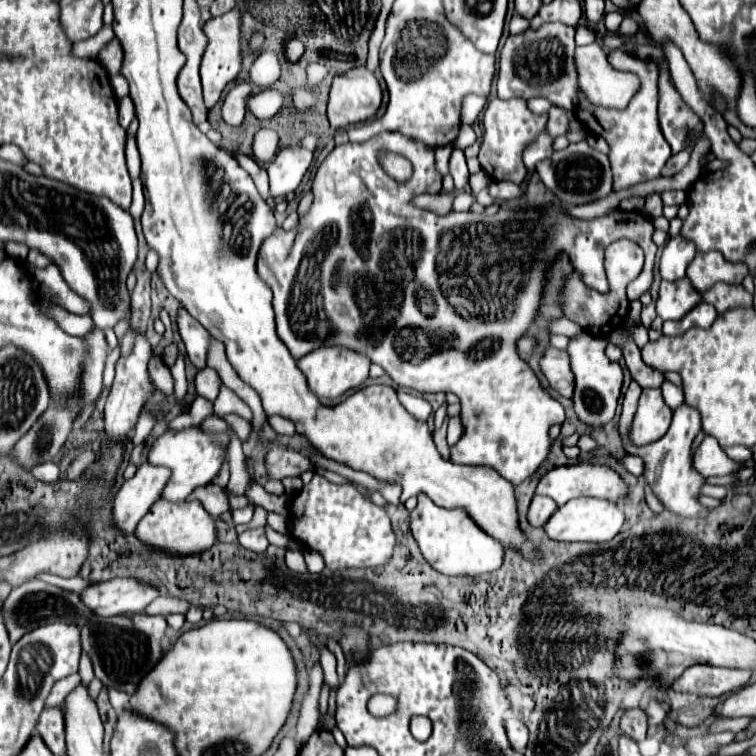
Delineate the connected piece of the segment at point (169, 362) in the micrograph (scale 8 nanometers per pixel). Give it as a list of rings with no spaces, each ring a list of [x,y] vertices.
[[[174,342],[166,344],[164,350],[162,350],[162,362],[164,362],[168,368],[172,368],[174,362],[176,362],[176,358],[178,358],[178,346],[176,346]]]

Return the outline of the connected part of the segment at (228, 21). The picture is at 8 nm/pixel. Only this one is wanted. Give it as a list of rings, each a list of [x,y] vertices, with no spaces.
[[[232,10],[230,14],[210,18],[202,26],[208,46],[204,48],[204,58],[200,62],[200,80],[204,90],[204,104],[206,108],[212,108],[220,100],[220,92],[226,88],[230,80],[234,80],[242,66],[242,50],[240,50],[240,12]]]

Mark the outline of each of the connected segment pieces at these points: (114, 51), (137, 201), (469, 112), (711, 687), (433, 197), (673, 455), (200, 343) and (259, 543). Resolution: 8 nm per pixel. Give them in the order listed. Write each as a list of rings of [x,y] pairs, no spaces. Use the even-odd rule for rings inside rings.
[[[112,38],[98,54],[98,60],[104,64],[104,68],[108,70],[110,76],[120,74],[120,66],[122,66],[122,50],[120,50],[120,42],[116,42],[116,38]]]
[[[140,177],[132,181],[132,187],[132,204],[129,213],[134,218],[140,218],[145,206],[144,187]]]
[[[474,94],[466,96],[462,103],[461,108],[461,123],[462,124],[473,124],[477,119],[479,113],[485,108],[487,99]]]
[[[696,664],[684,670],[676,682],[672,682],[674,692],[692,692],[698,696],[722,696],[740,690],[750,680],[748,670],[728,670],[706,664]]]
[[[440,192],[440,194],[420,194],[412,200],[415,205],[418,202],[420,205],[428,205],[426,208],[436,212],[436,214],[448,214],[452,210],[452,202],[454,202],[454,194],[448,192]]]
[[[632,380],[626,396],[624,396],[624,404],[622,404],[622,416],[620,416],[620,434],[624,440],[624,448],[634,454],[634,456],[642,456],[646,462],[646,480],[652,486],[654,494],[662,500],[664,508],[684,516],[684,518],[704,518],[708,514],[708,508],[704,508],[696,498],[700,494],[700,486],[704,484],[704,478],[694,470],[692,466],[692,458],[690,458],[690,446],[696,438],[696,434],[702,430],[702,422],[700,422],[700,412],[688,404],[682,404],[674,410],[674,418],[670,424],[670,430],[656,442],[646,444],[642,448],[636,448],[628,442],[628,430],[636,412],[636,404],[638,404],[638,394],[642,392],[640,384],[636,380]]]
[[[184,308],[178,310],[178,330],[182,336],[182,342],[186,346],[188,360],[198,368],[206,368],[206,356],[210,346],[210,334],[200,322],[196,322]]]
[[[256,528],[256,530],[246,530],[242,534],[238,534],[238,542],[252,550],[252,552],[264,552],[268,548],[268,540],[264,536],[264,528]]]

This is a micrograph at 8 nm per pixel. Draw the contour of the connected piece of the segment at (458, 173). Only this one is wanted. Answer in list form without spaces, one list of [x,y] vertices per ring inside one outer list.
[[[454,148],[450,156],[450,175],[454,178],[456,190],[462,190],[468,184],[468,166],[464,152],[460,148]]]

